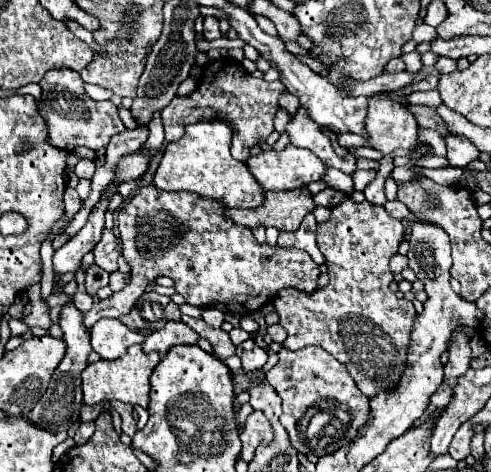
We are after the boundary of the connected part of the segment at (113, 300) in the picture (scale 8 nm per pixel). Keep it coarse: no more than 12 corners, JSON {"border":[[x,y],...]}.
{"border":[[140,187],[118,211],[130,283],[84,313],[132,311],[174,279],[236,317],[314,291],[308,253],[256,243],[214,199]]}

